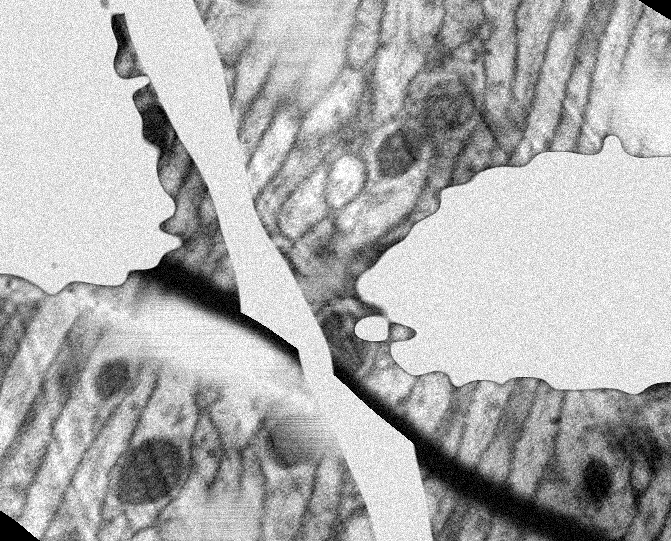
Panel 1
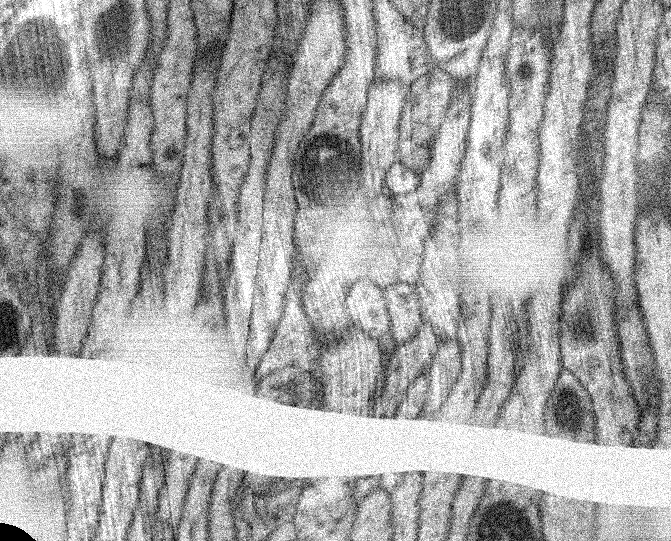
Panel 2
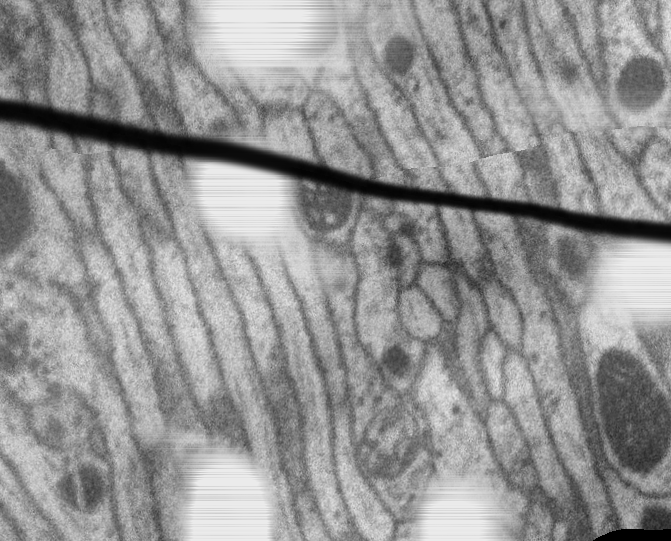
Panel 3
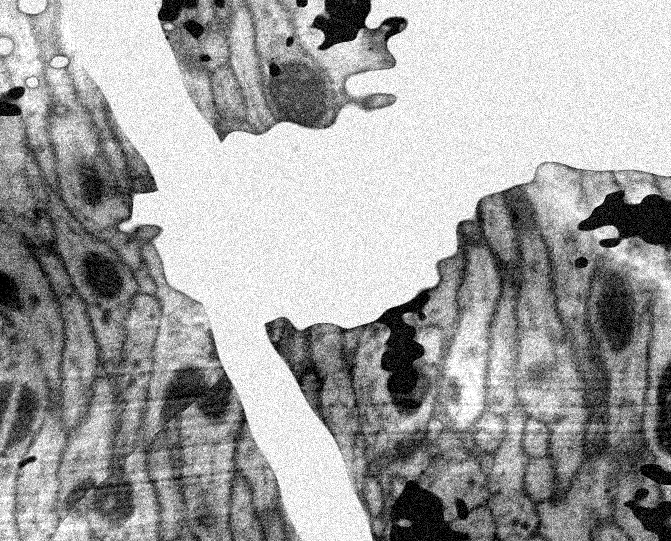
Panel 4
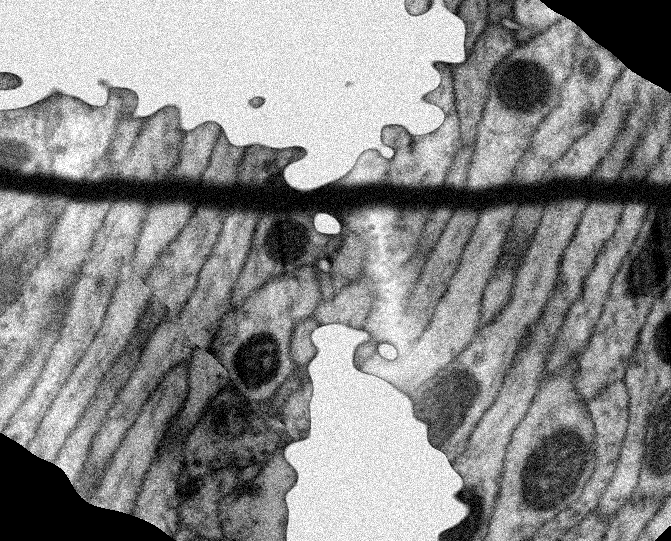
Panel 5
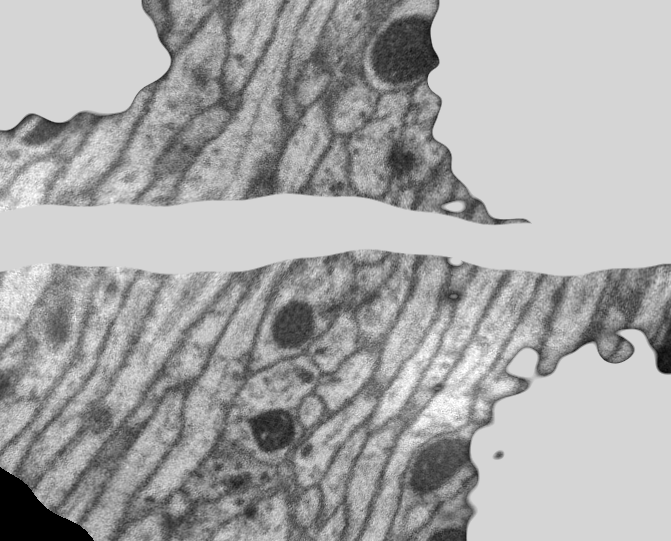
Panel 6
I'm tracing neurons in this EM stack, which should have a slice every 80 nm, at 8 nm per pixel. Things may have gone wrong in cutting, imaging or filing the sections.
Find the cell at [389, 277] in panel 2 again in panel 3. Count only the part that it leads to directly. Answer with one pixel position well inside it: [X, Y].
[412, 260]

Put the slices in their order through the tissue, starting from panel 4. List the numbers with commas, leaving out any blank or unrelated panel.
4, 6, 5, 1, 3, 2

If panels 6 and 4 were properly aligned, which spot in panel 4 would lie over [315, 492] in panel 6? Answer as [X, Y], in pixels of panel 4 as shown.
[491, 419]

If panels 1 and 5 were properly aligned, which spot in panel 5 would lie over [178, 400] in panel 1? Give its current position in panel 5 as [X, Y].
[494, 152]

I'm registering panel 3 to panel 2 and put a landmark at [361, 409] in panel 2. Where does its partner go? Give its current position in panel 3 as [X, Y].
[461, 408]

